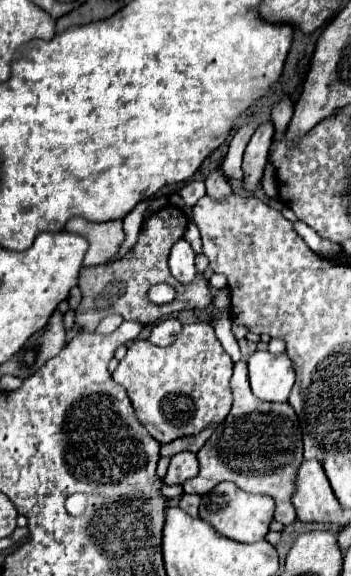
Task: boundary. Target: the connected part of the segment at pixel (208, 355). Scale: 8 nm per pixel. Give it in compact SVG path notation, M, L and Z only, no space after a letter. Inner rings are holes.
M193 323L193 325L185 325L181 333L175 337L173 345L169 347L159 347L151 341L135 339L129 345L127 355L119 361L117 369L113 371L113 379L127 389L139 423L159 443L171 443L179 437L197 435L203 427L211 423L219 423L227 417L233 403L231 387L229 387L231 371L233 371L233 361L221 347L219 339L215 337L215 329L209 323Z

